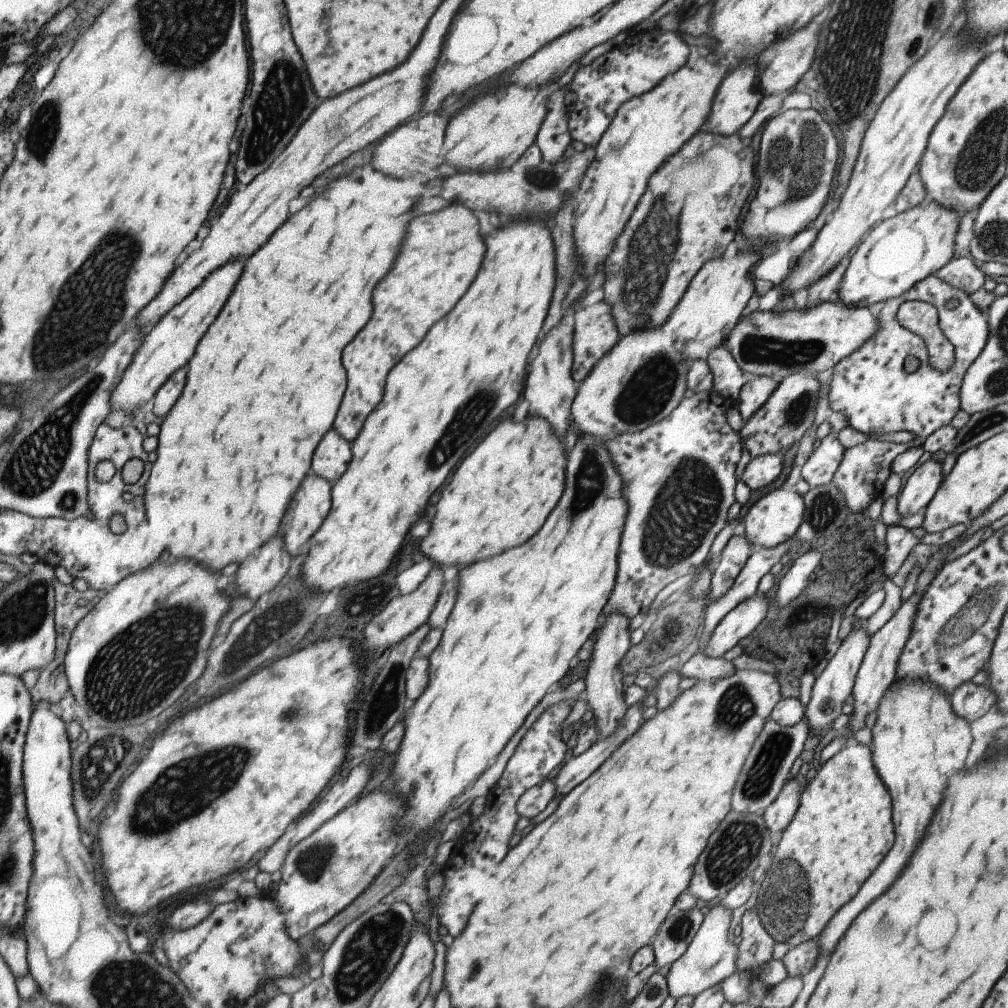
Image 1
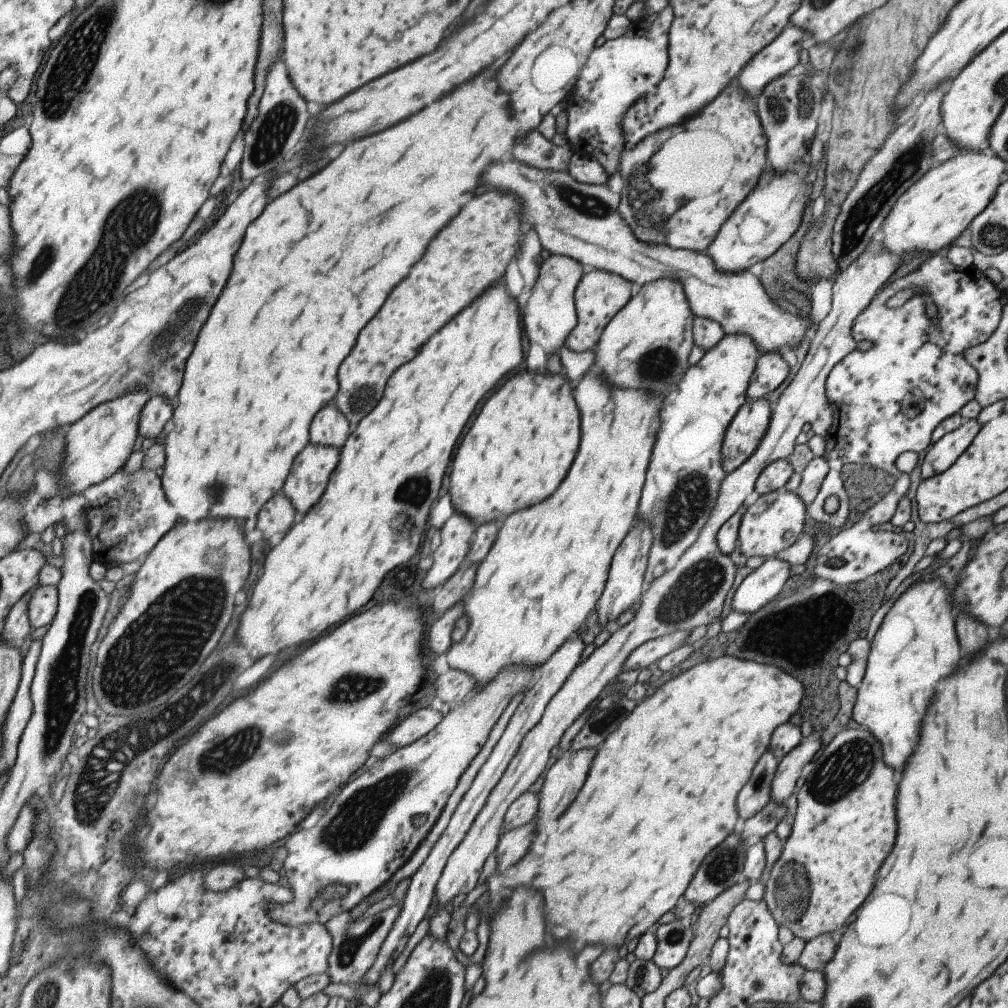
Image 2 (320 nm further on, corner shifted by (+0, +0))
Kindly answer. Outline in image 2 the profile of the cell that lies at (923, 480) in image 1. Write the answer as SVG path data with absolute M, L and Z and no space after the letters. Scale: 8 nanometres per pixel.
M969 419L962 422L957 430L948 432L931 443L919 468L920 479L923 480L947 470L969 446L981 427L982 424L979 424L977 419Z

